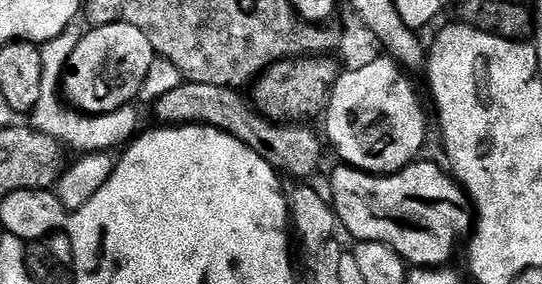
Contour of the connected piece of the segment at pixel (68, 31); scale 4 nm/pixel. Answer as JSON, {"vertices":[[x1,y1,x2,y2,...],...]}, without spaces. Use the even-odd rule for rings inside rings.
{"vertices":[[76,22,66,25,58,34,58,38,47,40,40,48,42,54,42,98,38,98,40,112,32,112,30,116,40,120,40,124,35,128,37,132,44,132,54,139,57,136,68,136,68,140,76,140,84,144,84,154,87,154,96,152,96,140,108,140,108,144,112,145,112,140,120,140,120,136,116,136,116,128,112,128,112,120,104,120,104,124,96,124,93,116,73,110,66,106,62,99,64,69,68,66,70,54,74,54,74,49,85,33,85,29,79,28,78,25,79,23],[96,128,104,128,104,132,96,132]]}

